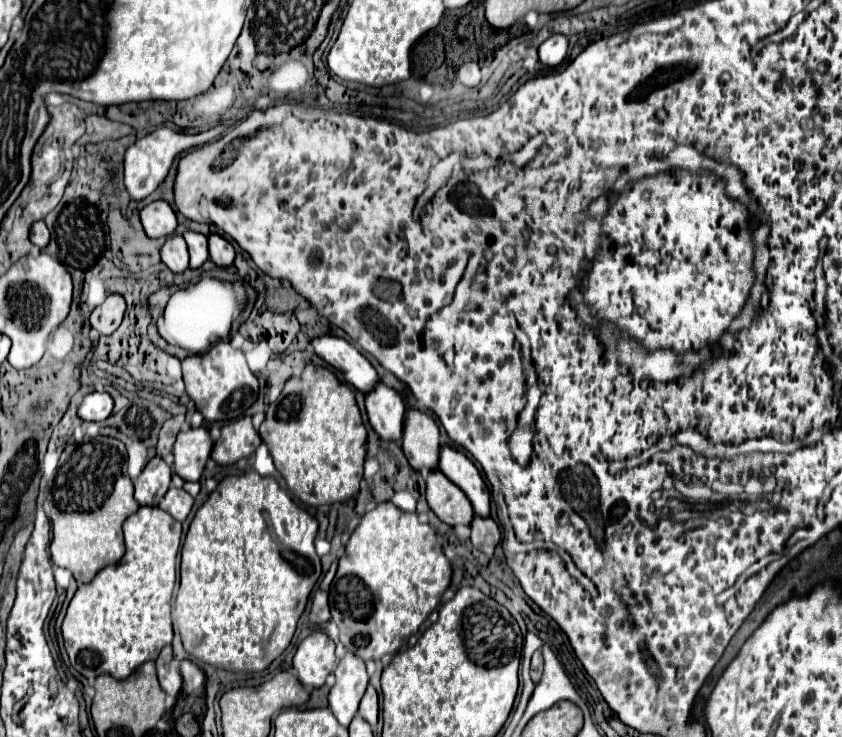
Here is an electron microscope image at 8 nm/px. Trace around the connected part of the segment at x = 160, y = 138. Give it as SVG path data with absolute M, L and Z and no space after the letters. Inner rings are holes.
M215 126L215 128L211 128L207 132L199 132L199 134L179 134L171 128L159 128L151 134L147 134L145 138L137 140L135 144L131 144L125 152L125 186L127 186L129 196L133 200L147 198L167 178L167 174L169 174L169 170L179 154L183 154L189 148L213 142L213 140L221 138L223 132L225 132L225 126Z

